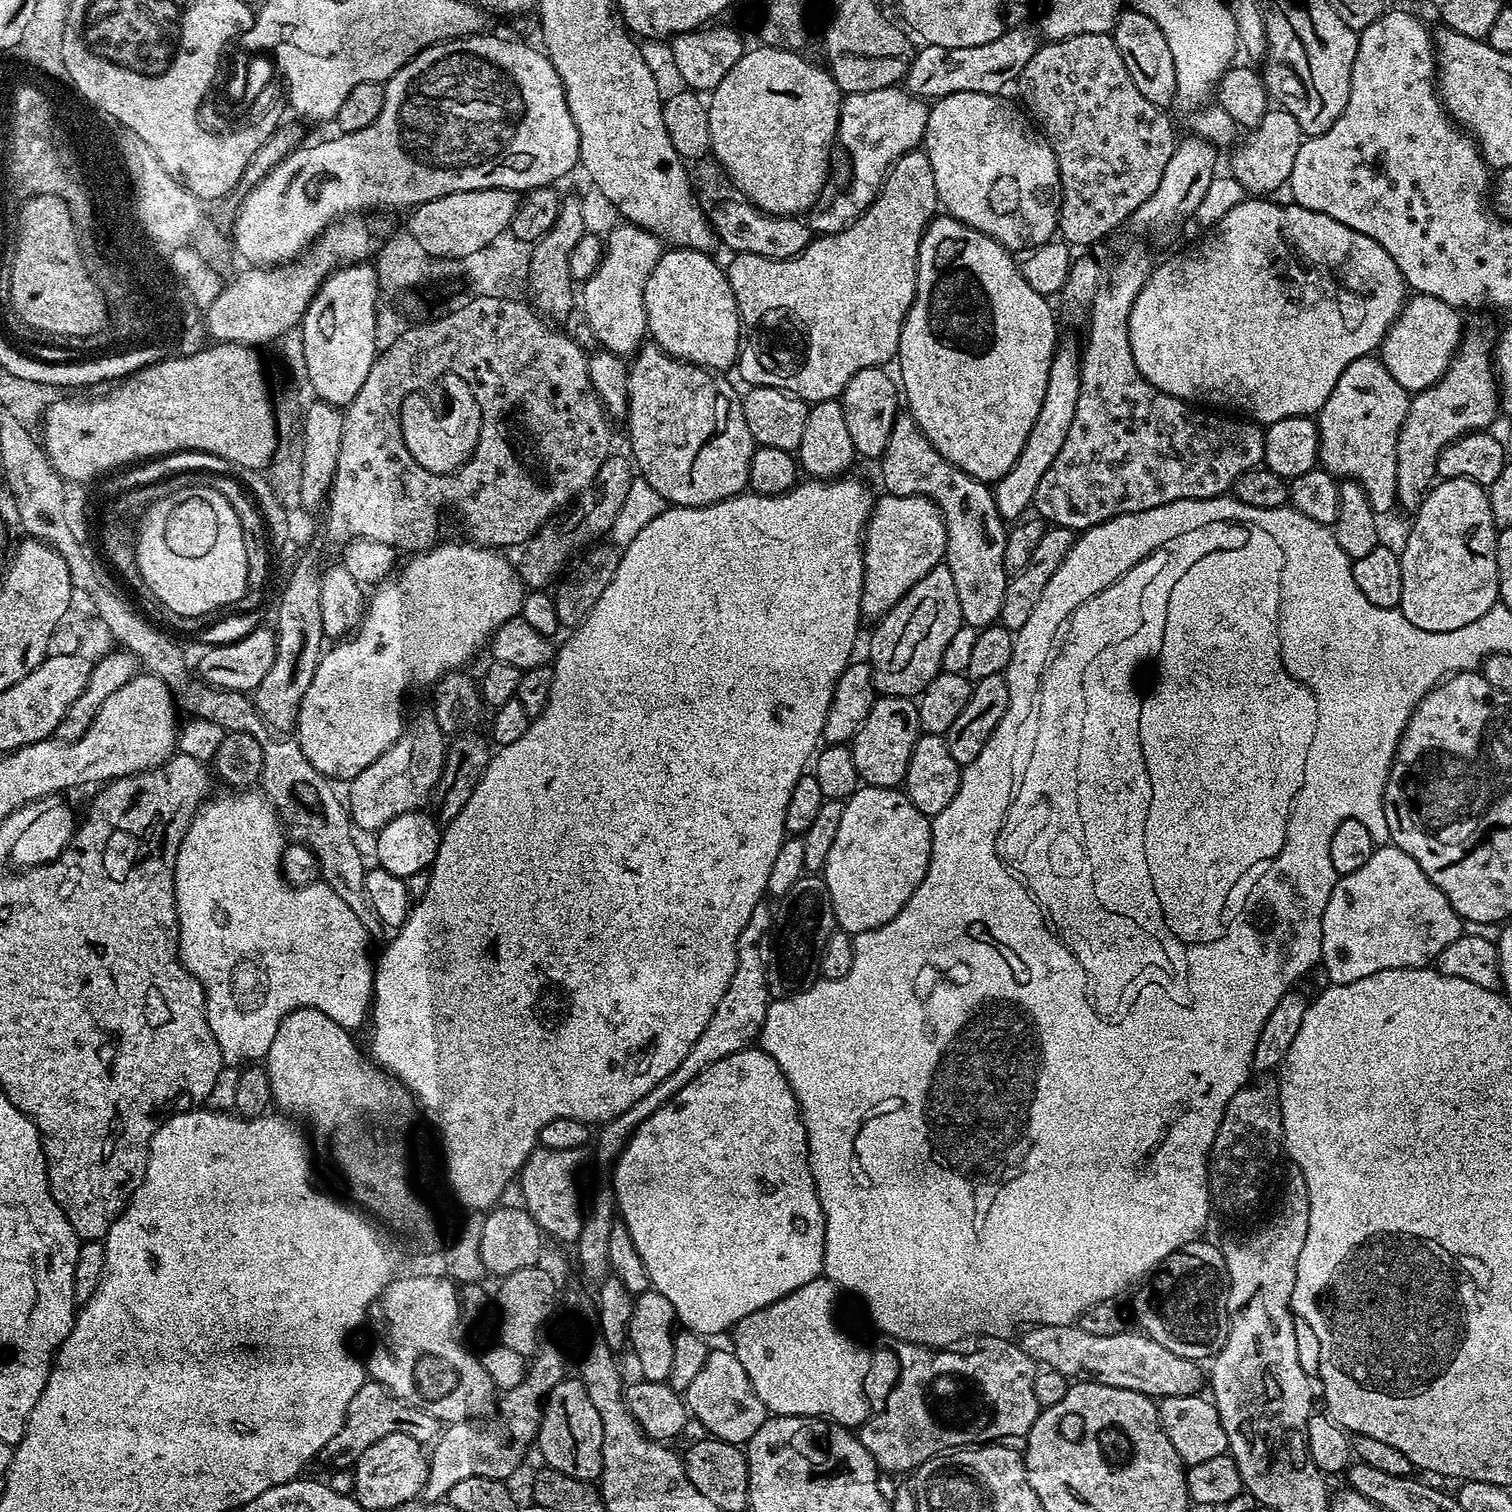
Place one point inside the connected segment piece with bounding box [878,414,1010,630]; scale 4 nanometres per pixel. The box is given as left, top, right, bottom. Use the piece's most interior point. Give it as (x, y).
(976, 536)

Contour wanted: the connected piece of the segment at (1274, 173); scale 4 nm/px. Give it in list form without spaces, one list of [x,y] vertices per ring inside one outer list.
[[[1281,108],[1269,109],[1260,123],[1247,135],[1249,136],[1232,152],[1229,171],[1244,187],[1247,193],[1254,196],[1268,196],[1274,194],[1279,187],[1288,183],[1290,171],[1294,168],[1294,161],[1298,156],[1304,135],[1297,119]]]

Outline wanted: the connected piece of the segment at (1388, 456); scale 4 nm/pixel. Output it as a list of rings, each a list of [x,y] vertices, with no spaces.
[[[1375,355],[1363,356],[1342,370],[1316,420],[1320,431],[1319,463],[1334,477],[1357,480],[1378,514],[1395,509],[1398,504],[1396,447],[1409,399],[1408,391],[1390,378],[1390,370],[1380,359]]]

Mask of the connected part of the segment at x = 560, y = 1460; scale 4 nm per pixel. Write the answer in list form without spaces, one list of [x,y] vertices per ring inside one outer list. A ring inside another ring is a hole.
[[[579,1378],[560,1380],[548,1391],[535,1443],[540,1444],[540,1456],[547,1467],[570,1478],[599,1481],[602,1470],[602,1418],[598,1418],[598,1410],[594,1410],[594,1402],[590,1402]]]

